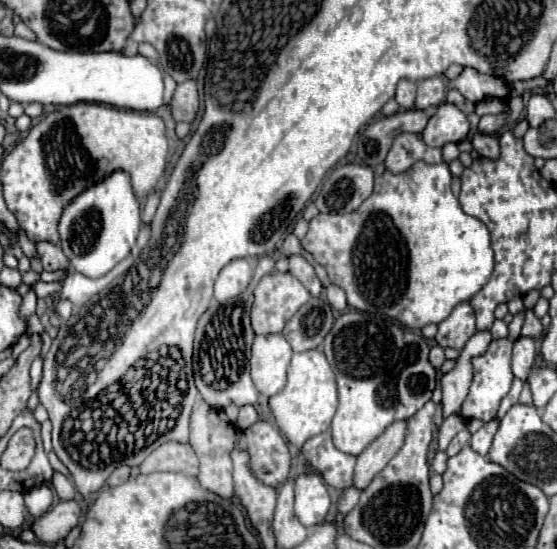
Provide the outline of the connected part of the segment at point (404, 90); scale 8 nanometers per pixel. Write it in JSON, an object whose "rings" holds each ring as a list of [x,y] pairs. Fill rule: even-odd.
{"rings":[[[401,80],[401,82],[399,82],[395,100],[399,102],[399,106],[401,106],[403,110],[415,108],[415,90],[417,90],[417,84],[415,84],[415,82],[411,82],[411,80]]]}

